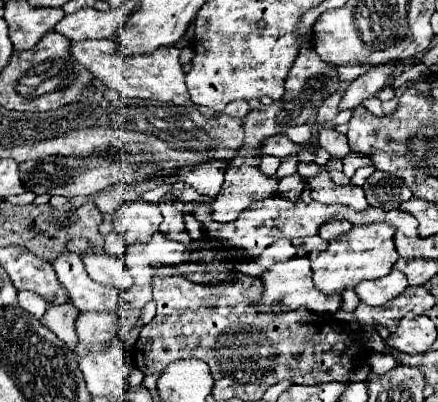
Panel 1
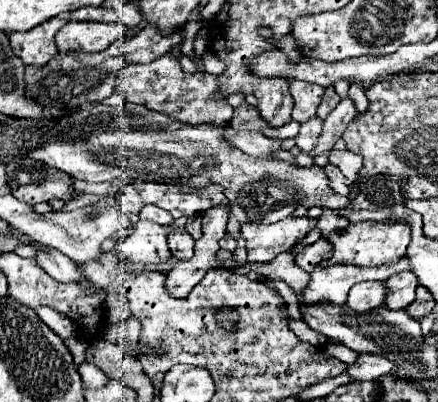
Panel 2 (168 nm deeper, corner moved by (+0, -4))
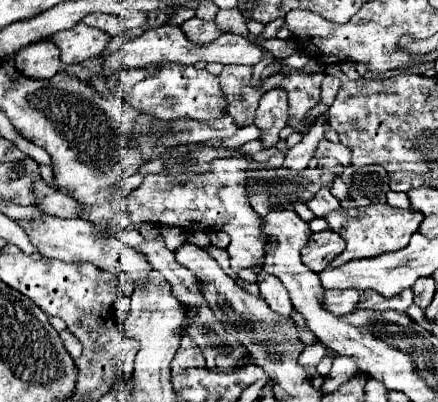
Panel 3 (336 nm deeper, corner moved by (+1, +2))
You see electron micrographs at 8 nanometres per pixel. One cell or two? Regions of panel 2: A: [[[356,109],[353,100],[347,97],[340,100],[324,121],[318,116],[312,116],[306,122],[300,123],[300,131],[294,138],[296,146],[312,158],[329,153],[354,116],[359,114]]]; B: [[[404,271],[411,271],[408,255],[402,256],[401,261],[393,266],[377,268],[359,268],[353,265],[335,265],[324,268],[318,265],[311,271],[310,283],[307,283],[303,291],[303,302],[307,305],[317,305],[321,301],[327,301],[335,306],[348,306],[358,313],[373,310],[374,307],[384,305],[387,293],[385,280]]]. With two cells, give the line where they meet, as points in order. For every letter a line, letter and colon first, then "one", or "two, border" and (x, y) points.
A: two, border (323, 121), (319, 136), (309, 153)
B: two, border (384, 282), (376, 280), (359, 281), (347, 292), (345, 304)

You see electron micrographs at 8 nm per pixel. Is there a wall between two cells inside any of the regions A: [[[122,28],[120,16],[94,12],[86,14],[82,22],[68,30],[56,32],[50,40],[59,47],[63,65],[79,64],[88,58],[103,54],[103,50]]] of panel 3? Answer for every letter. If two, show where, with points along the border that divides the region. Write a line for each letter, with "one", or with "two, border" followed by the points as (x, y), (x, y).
A: two, border (82, 22), (103, 29), (113, 37)

